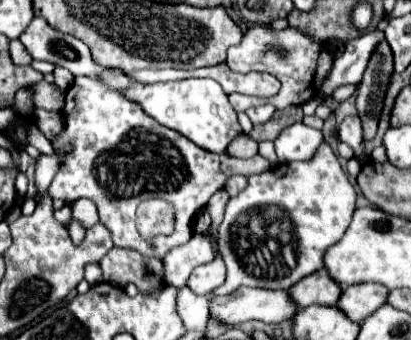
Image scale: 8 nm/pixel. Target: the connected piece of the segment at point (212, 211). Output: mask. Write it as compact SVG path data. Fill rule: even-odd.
M221 189L221 191L217 191L217 193L209 199L209 203L207 203L207 211L209 211L209 215L211 215L211 227L209 227L209 233L213 235L215 241L219 239L217 227L219 227L221 221L223 221L223 213L225 213L227 201L229 201L229 195L227 195L225 189Z

